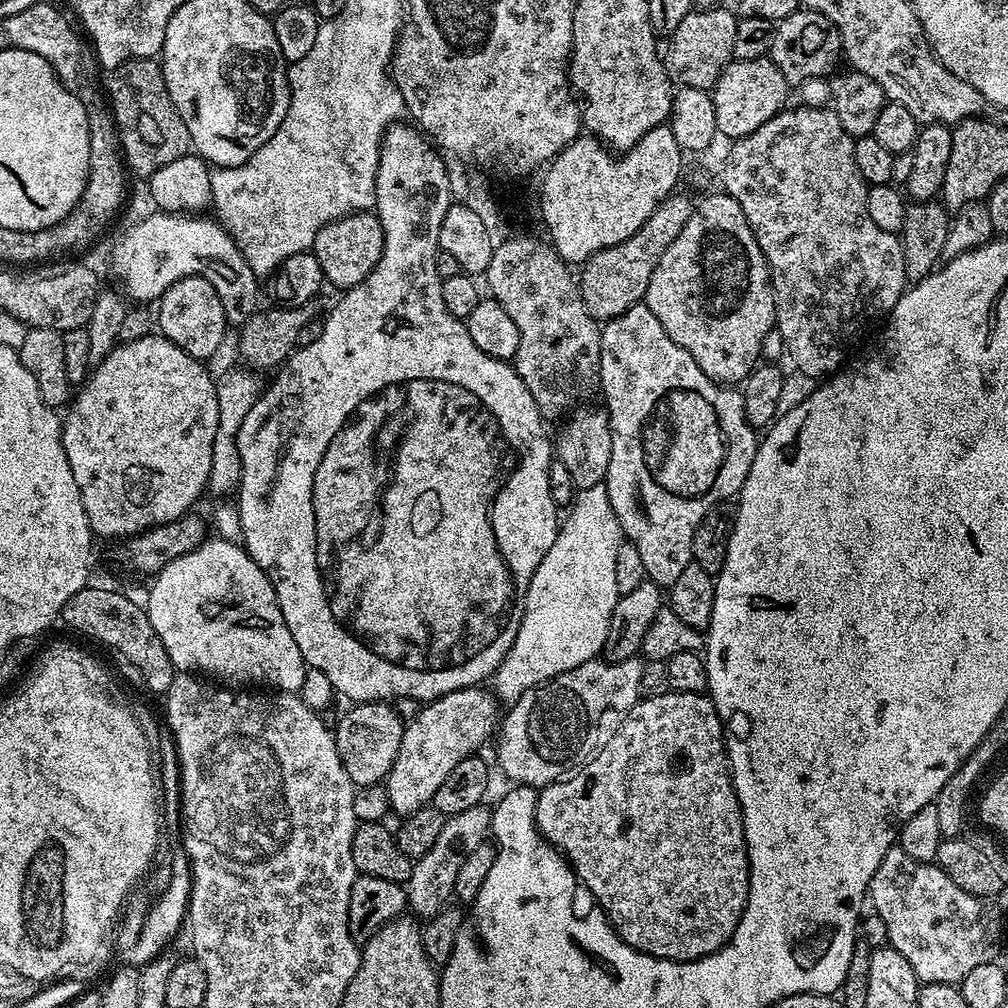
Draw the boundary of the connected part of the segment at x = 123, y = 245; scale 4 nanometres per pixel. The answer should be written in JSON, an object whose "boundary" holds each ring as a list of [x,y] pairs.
{"boundary":[[[159,210],[153,213],[138,221],[112,248],[112,268],[117,278],[124,280],[127,299],[156,302],[174,282],[187,276],[201,276],[214,286],[229,325],[244,325],[257,311],[256,295],[259,292],[261,295],[262,288],[256,285],[258,277],[250,270],[242,250],[223,224],[215,219],[207,220],[204,214],[173,214]]]}

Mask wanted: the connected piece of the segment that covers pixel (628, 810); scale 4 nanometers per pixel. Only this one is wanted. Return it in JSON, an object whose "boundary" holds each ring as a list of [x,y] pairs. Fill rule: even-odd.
{"boundary":[[[664,690],[661,696],[652,696],[641,699],[632,707],[627,714],[624,715],[624,720],[618,726],[618,730],[614,730],[614,734],[610,739],[601,743],[598,751],[581,767],[579,770],[573,771],[567,778],[561,778],[552,784],[546,784],[539,789],[536,797],[536,829],[540,835],[561,853],[568,864],[571,866],[573,872],[576,873],[576,879],[581,885],[588,887],[588,892],[597,900],[599,911],[603,912],[608,917],[613,928],[616,930],[616,935],[620,936],[627,944],[634,950],[645,952],[651,956],[657,956],[660,960],[697,960],[703,956],[708,956],[711,952],[717,952],[724,943],[734,934],[734,930],[738,926],[738,922],[744,913],[744,907],[748,901],[748,847],[744,841],[744,819],[742,818],[742,810],[740,803],[736,797],[736,791],[732,785],[732,773],[728,767],[728,750],[726,741],[724,739],[724,727],[720,721],[720,716],[716,712],[716,708],[712,705],[711,699],[707,695],[699,692],[673,692],[671,690]]]}

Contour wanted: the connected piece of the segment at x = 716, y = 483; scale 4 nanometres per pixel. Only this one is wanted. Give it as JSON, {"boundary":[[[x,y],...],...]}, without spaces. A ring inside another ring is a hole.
{"boundary":[[[641,302],[630,306],[630,310],[626,310],[626,314],[618,314],[618,318],[607,321],[600,330],[600,345],[602,346],[600,386],[602,397],[604,396],[605,402],[608,403],[604,404],[609,418],[609,428],[612,431],[610,462],[606,479],[610,494],[610,506],[614,506],[614,514],[618,518],[620,531],[626,537],[627,543],[633,544],[642,558],[645,577],[653,580],[660,589],[667,590],[682,575],[682,570],[686,570],[686,566],[692,563],[692,543],[694,542],[694,530],[698,530],[698,522],[702,522],[704,515],[714,505],[731,501],[743,488],[746,478],[750,474],[750,466],[756,457],[758,432],[746,418],[743,391],[711,380],[698,366],[698,362],[694,362],[694,358],[690,358],[690,354],[686,350],[682,350],[682,346],[674,343],[666,334],[666,330],[662,330],[662,322],[658,322],[658,318],[654,318],[654,314],[647,304]],[[668,488],[680,488],[680,496]]]}

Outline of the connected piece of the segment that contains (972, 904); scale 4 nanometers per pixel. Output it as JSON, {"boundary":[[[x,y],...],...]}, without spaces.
{"boundary":[[[893,846],[882,858],[878,870],[874,870],[874,878],[868,887],[867,899],[870,901],[871,911],[886,922],[888,944],[906,962],[910,962],[910,970],[914,970],[917,980],[921,985],[926,984],[955,984],[970,974],[977,966],[986,966],[997,959],[1000,952],[1000,939],[1004,936],[1004,928],[1000,925],[1000,912],[995,908],[995,903],[985,902],[981,897],[970,894],[954,882],[940,865],[933,862],[918,862],[906,854],[898,846]]]}

